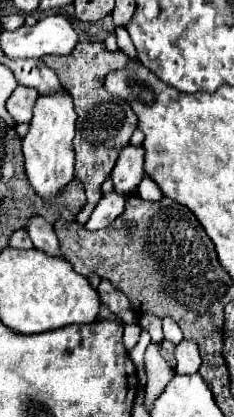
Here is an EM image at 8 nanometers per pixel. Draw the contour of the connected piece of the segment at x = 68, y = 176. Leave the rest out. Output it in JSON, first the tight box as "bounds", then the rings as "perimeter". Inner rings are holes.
{"bounds":[22,92,76,200],"perimeter":[[[68,92],[38,98],[34,106],[34,118],[30,122],[30,132],[22,140],[22,152],[30,186],[42,200],[54,200],[74,180],[74,128],[76,112]]]}

